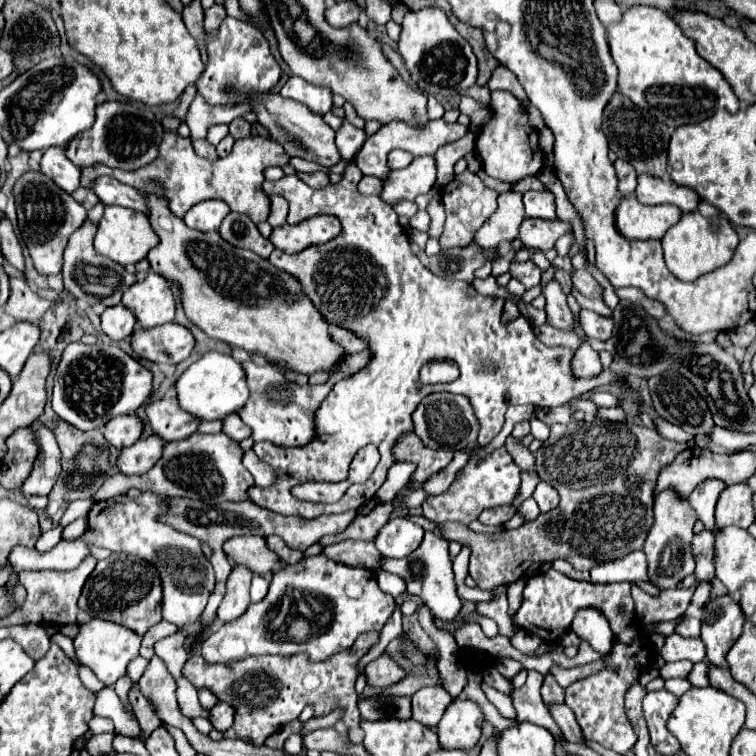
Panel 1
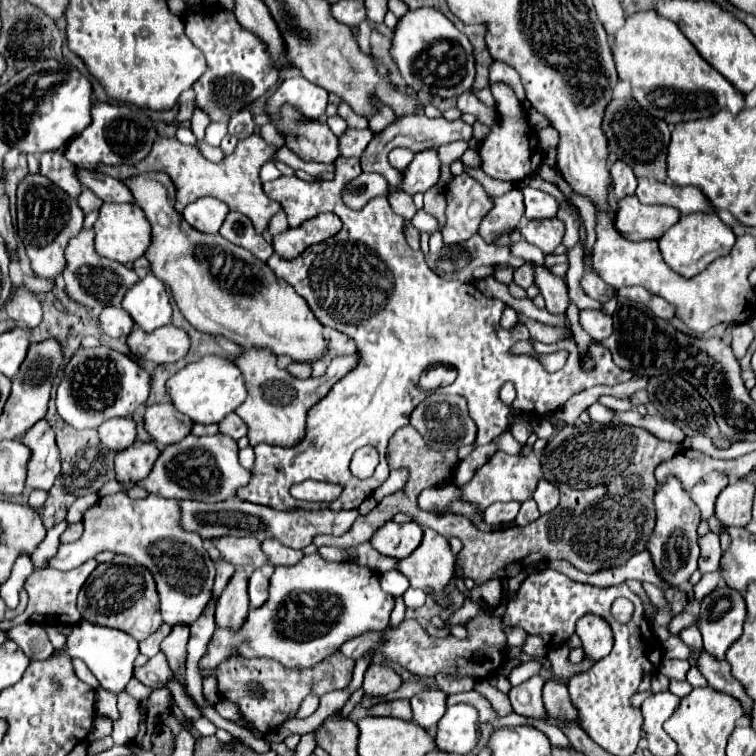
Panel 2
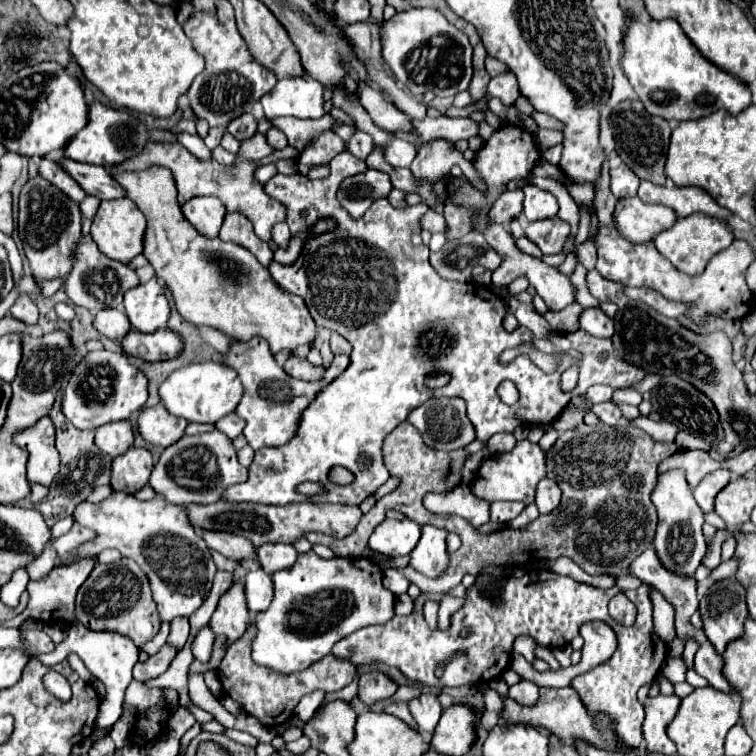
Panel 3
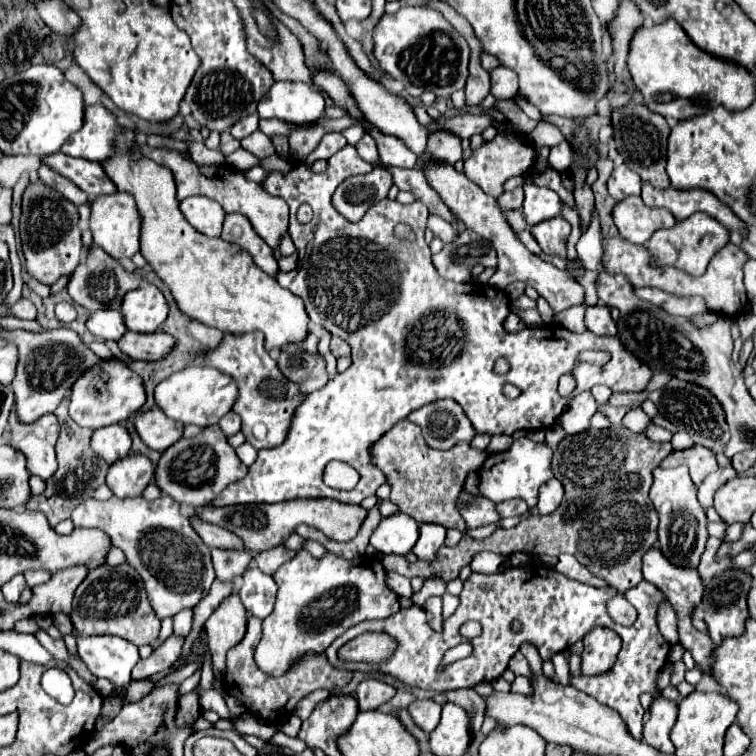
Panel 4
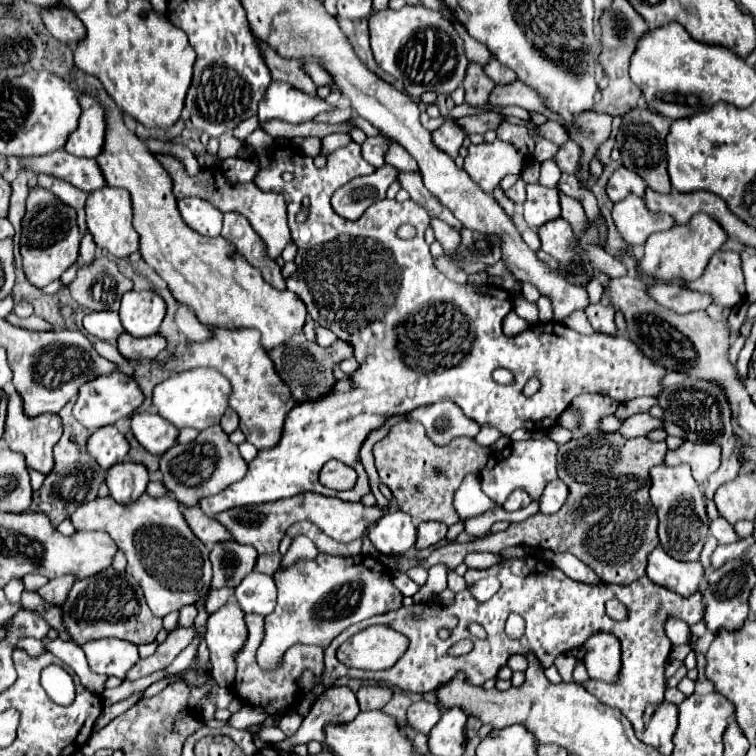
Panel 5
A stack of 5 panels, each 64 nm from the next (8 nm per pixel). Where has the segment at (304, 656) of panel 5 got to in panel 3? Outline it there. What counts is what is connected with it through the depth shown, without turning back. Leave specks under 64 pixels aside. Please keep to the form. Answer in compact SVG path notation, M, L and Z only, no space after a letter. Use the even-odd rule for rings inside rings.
M254 622L248 626L246 634L236 640L224 654L220 666L218 666L218 672L220 672L220 682L222 682L222 688L224 692L234 698L238 704L242 704L244 712L256 716L264 726L280 726L284 722L288 722L294 714L294 708L296 704L300 702L302 696L310 694L312 690L324 690L324 692L336 692L344 686L348 686L352 680L354 680L354 672L356 672L356 666L352 662L346 662L346 660L336 660L332 654L316 660L316 664L310 664L306 670L302 672L294 672L294 674L278 674L278 672L272 672L268 668L260 668L252 658L252 640L254 640L254 634L256 634L256 626Z

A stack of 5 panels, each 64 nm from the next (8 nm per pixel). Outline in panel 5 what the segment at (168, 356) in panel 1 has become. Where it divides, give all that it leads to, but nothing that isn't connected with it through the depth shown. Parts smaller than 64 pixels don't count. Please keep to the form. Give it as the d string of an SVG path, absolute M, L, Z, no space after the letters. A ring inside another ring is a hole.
M124 332L118 338L118 352L128 360L154 360L164 348L166 348L166 340L160 334L134 338L128 332Z

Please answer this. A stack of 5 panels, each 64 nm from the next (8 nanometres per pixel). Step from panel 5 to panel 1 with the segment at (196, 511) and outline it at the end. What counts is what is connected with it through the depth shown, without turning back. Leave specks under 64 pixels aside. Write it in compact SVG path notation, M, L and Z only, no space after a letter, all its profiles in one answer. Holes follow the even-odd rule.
M240 536L230 538L222 544L222 550L236 566L252 568L256 574L272 572L272 566L278 562L278 556L266 548L266 540L262 536Z

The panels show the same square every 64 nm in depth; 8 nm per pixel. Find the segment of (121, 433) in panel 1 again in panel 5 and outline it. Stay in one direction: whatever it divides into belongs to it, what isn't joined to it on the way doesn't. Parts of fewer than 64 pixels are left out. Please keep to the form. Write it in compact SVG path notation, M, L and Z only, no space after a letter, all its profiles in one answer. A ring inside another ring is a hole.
M104 426L96 430L86 442L88 454L100 464L102 470L108 470L118 462L124 462L128 458L128 448L130 446L124 434L120 434L116 426Z

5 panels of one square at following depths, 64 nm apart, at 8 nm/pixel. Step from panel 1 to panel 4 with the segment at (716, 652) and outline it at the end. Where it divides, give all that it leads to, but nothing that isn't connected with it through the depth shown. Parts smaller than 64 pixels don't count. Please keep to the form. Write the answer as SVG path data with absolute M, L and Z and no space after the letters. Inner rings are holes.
M730 566L724 574L714 576L712 582L706 586L704 596L702 596L702 608L704 608L704 620L708 626L708 634L714 644L720 644L720 640L728 636L738 636L744 632L744 622L748 618L746 596L748 596L752 582L754 578L748 572Z

